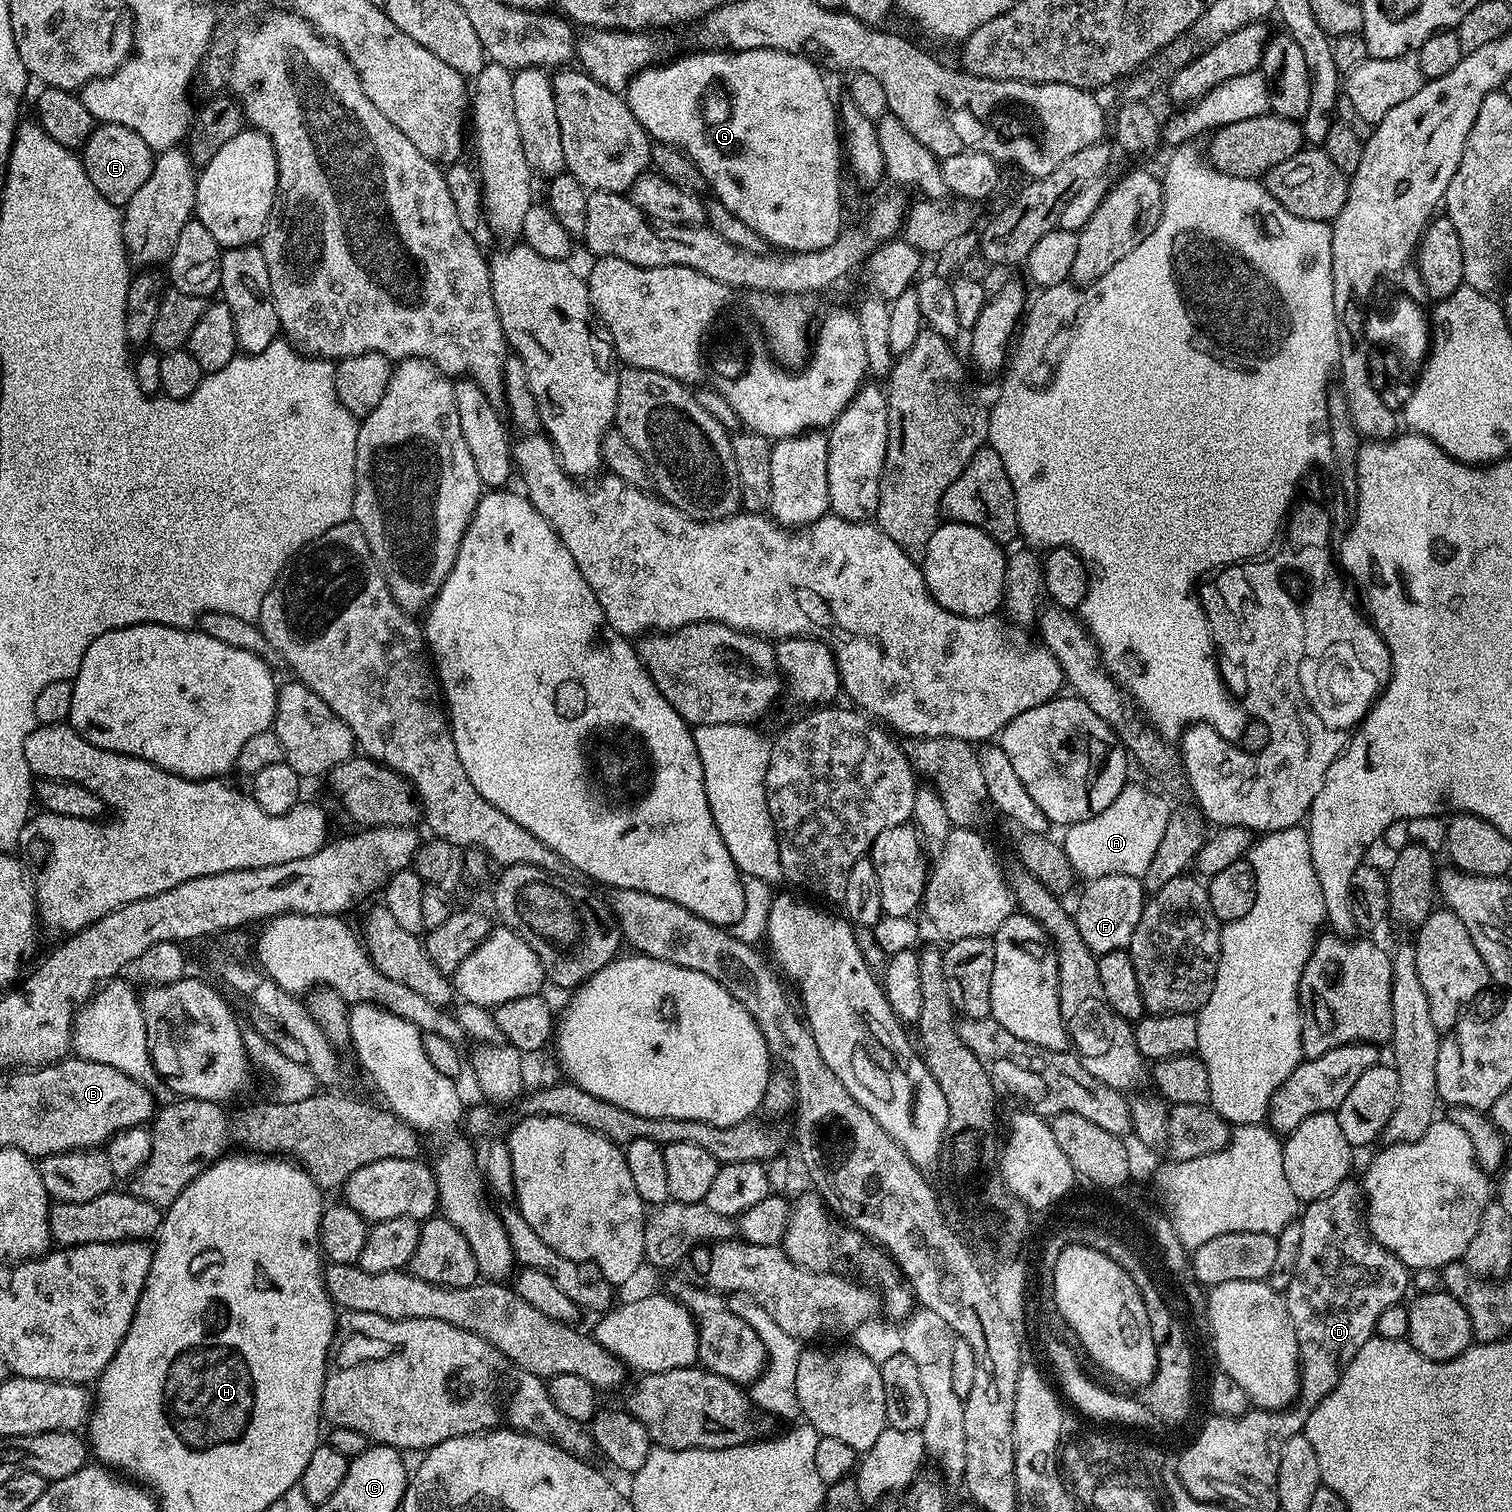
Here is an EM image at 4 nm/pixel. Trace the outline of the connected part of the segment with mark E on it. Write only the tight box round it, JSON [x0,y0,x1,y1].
[82,123,154,206]

